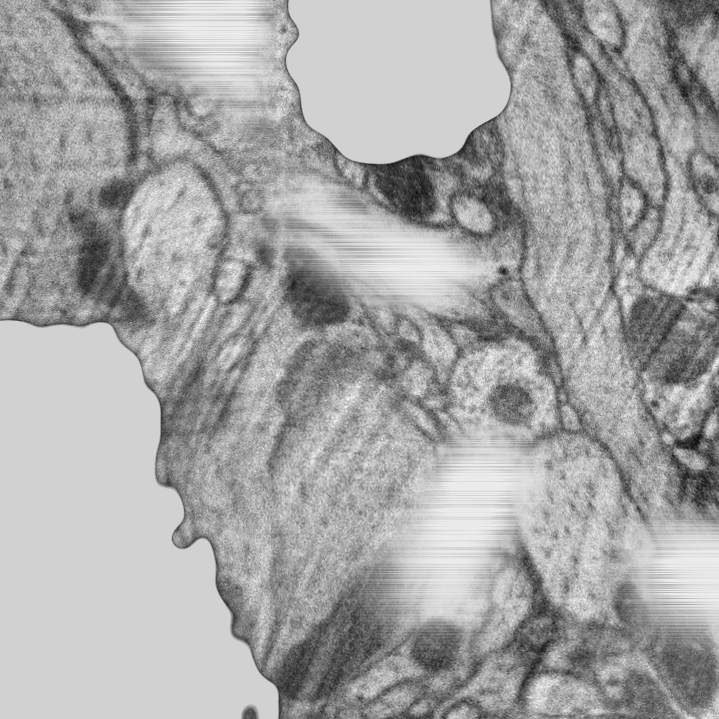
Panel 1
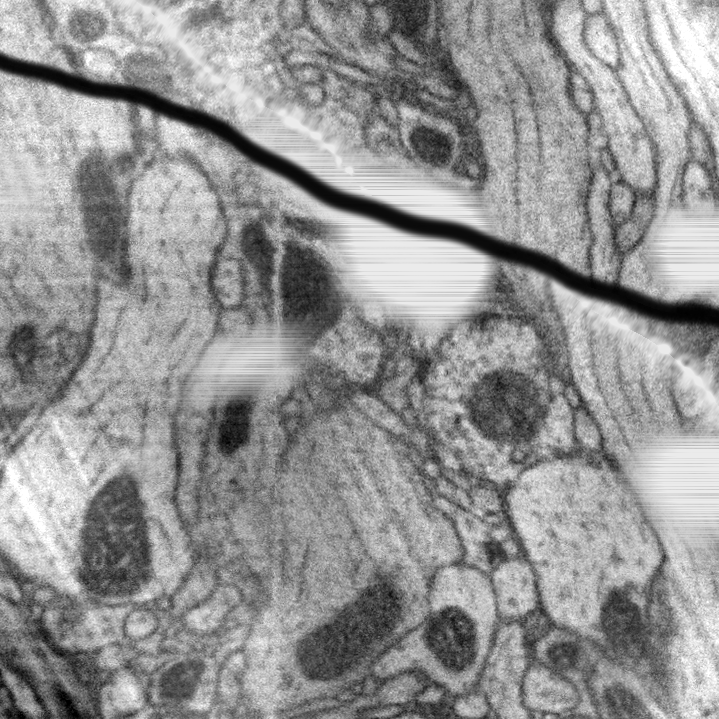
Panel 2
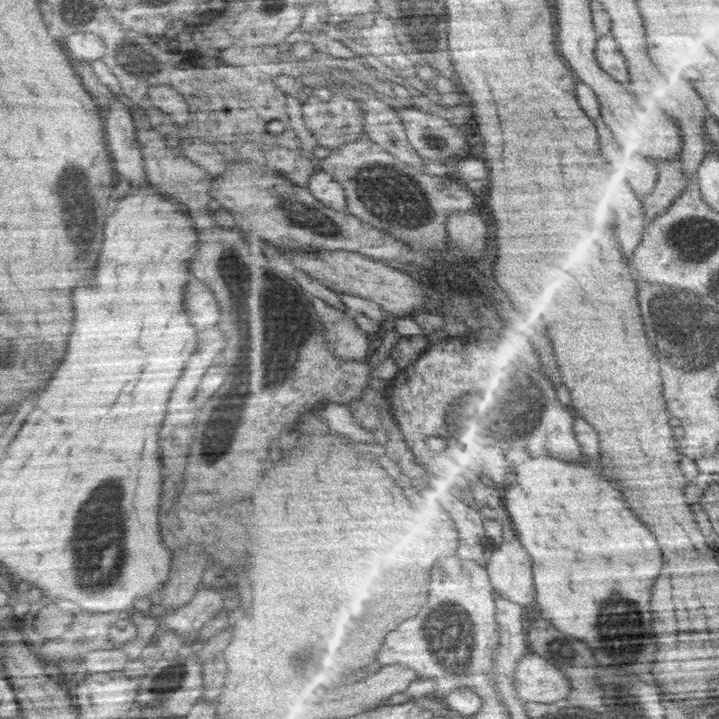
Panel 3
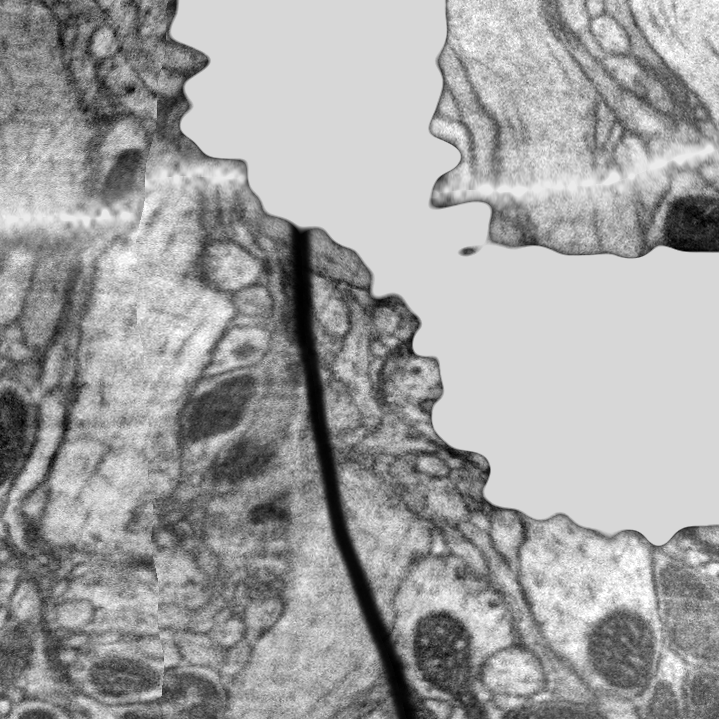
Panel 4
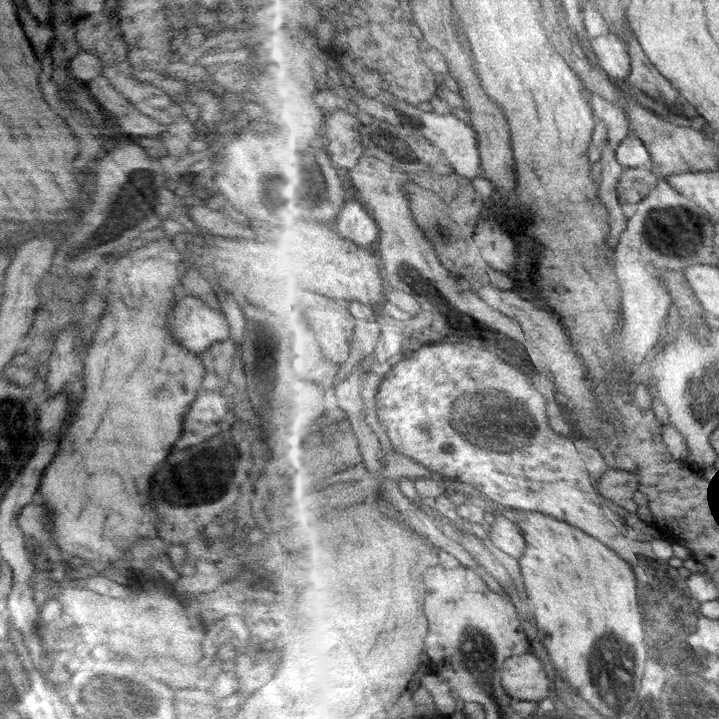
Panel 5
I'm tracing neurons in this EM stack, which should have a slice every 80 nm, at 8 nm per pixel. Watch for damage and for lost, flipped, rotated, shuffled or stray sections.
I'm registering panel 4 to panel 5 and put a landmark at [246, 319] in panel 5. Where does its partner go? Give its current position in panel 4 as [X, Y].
[275, 262]

